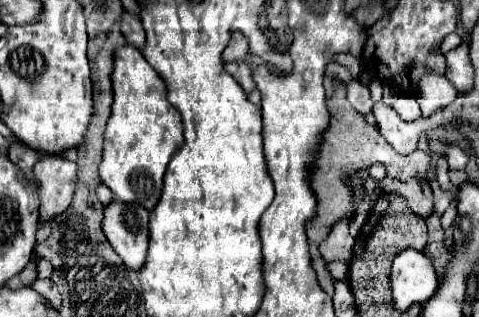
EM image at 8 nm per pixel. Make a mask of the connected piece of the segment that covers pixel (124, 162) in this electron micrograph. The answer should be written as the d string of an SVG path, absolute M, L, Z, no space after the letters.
M120 46L116 48L116 56L112 56L112 112L104 130L104 152L102 162L98 168L98 174L102 182L112 190L114 198L122 202L136 202L142 204L146 210L152 210L156 202L160 200L162 192L162 178L166 172L166 166L172 158L172 154L180 148L184 142L182 116L180 112L168 102L168 90L160 74L144 60L142 52L136 46Z

